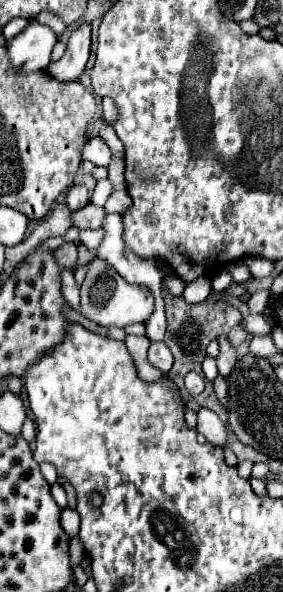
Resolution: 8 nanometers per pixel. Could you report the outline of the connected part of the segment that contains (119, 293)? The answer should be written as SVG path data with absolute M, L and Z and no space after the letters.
M93 259L81 285L81 313L101 327L125 327L131 323L145 323L153 313L153 295L147 291L147 287L127 283L115 269L99 259Z

